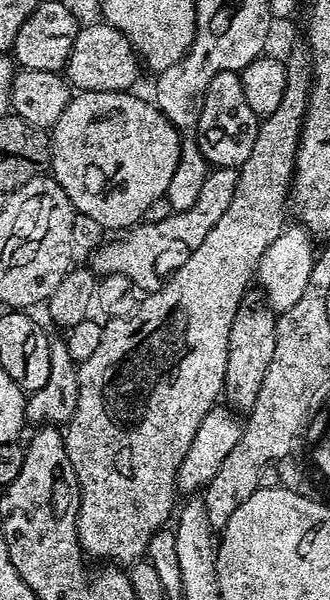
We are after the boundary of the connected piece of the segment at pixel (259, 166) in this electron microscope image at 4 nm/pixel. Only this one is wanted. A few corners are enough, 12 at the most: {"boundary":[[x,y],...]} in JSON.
{"boundary":[[295,46],[231,208],[77,367],[63,435],[90,559],[132,564],[222,397],[287,225]]}

